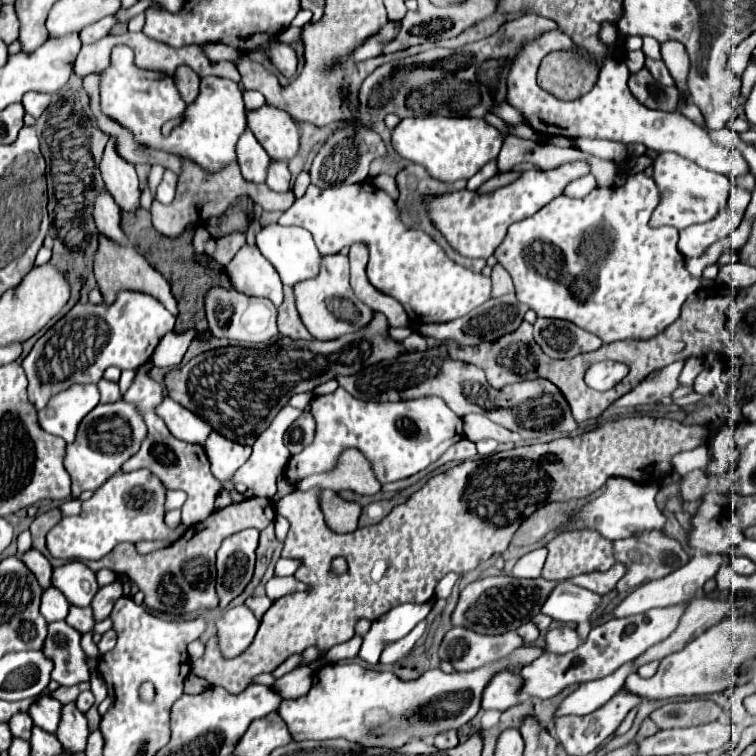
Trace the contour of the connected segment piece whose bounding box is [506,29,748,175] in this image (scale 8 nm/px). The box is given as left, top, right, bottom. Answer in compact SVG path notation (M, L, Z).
M554 29L550 33L542 33L542 37L534 37L532 41L524 43L510 65L510 77L506 77L506 85L508 85L506 101L522 113L524 121L536 133L552 135L552 129L544 129L544 125L548 125L548 127L558 127L556 135L562 135L568 139L582 139L582 137L610 139L610 141L620 141L624 145L642 143L646 149L652 149L656 153L672 151L694 161L696 165L708 171L716 171L724 175L742 175L748 171L748 165L740 153L728 151L722 145L716 145L706 135L704 129L694 125L680 111L662 113L658 109L646 109L644 105L640 105L638 99L632 97L626 85L630 71L622 59L606 59L600 69L600 77L596 85L574 101L560 101L552 93L540 89L536 83L536 71L542 57L546 57L550 51L570 49L570 47L572 47L570 37L560 29Z

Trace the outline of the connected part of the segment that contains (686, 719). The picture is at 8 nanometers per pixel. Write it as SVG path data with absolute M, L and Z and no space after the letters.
M686 699L686 701L668 701L648 715L650 721L660 729L676 727L694 727L716 721L720 717L720 707L708 699Z

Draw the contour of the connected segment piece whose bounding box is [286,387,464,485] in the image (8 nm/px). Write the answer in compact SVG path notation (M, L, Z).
M338 387L330 395L314 397L312 415L316 419L314 441L302 453L292 455L286 465L286 477L292 483L298 483L312 473L332 469L340 451L348 447L356 447L370 461L370 467L382 485L392 483L426 469L450 445L464 437L462 419L440 397L420 397L396 403L360 401Z

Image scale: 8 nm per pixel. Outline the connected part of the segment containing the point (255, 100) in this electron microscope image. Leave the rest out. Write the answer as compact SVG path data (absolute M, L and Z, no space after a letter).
M244 89L244 103L246 103L246 109L248 111L258 109L265 104L264 96L253 90Z

